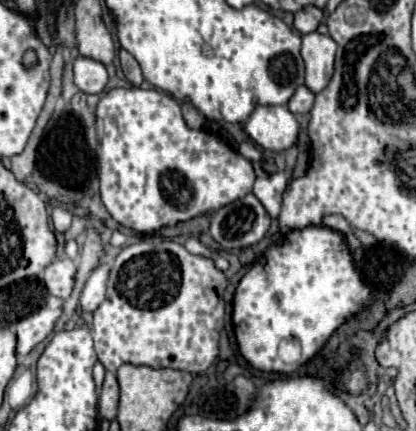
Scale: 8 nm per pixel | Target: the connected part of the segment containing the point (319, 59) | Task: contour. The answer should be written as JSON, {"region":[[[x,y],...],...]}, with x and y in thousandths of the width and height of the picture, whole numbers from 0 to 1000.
{"region":[[[740,77],[726,81],[726,137],[736,151],[736,188],[731,197],[760,220],[793,193],[803,174],[803,132],[813,104],[793,90],[793,81]]]}

